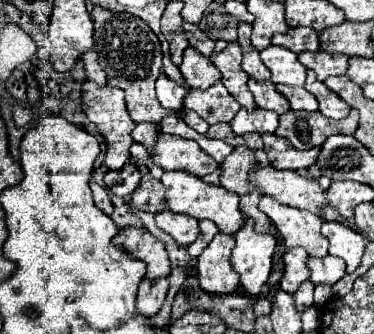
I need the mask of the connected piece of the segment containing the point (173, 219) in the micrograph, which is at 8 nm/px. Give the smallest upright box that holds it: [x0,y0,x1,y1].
[155,210,199,246]

